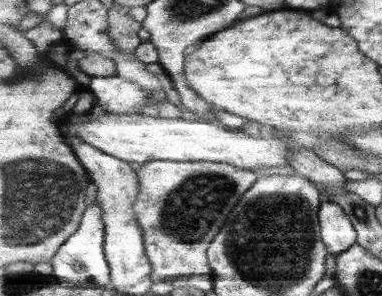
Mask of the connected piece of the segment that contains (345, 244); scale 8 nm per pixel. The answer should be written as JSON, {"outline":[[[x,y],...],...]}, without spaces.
{"outline":[[[324,200],[319,211],[321,235],[331,253],[347,252],[357,242],[357,229],[351,216],[335,202]]]}

